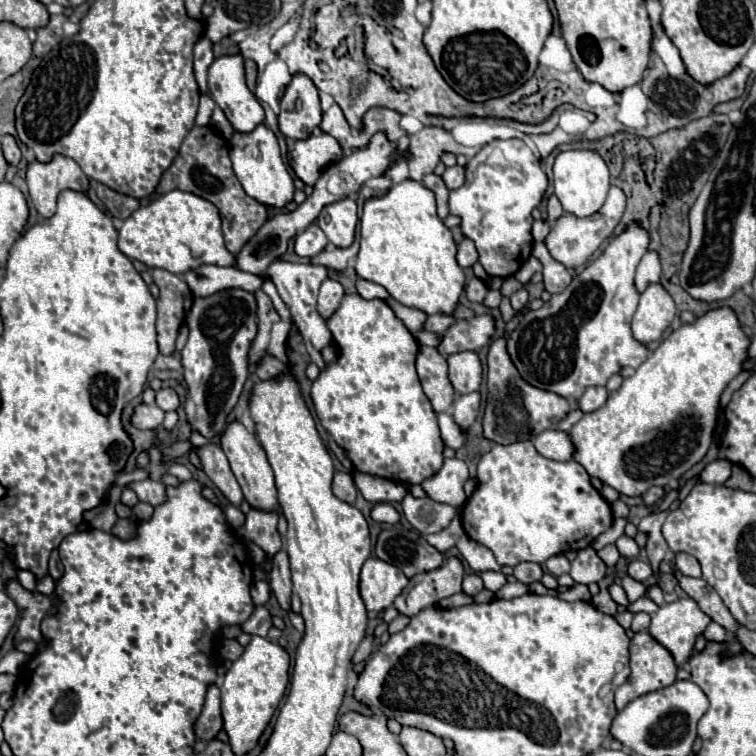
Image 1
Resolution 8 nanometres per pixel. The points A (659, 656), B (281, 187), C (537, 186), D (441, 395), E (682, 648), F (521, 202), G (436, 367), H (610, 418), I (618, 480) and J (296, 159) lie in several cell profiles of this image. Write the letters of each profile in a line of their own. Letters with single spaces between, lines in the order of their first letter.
A
B
C F
D G
E
H I
J

